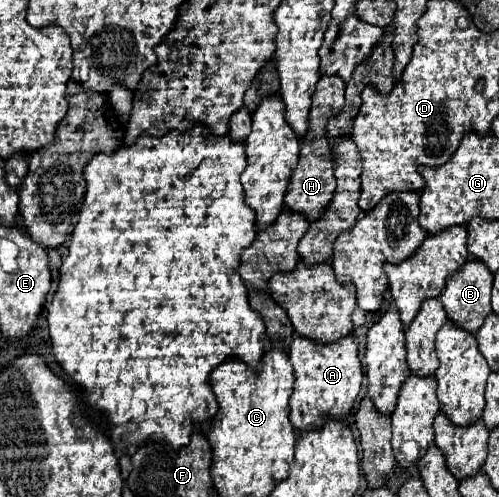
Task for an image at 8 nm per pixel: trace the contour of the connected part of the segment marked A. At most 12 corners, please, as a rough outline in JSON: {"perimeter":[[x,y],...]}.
{"perimeter":[[353,335],[295,337],[289,421],[299,433],[343,419],[363,385]]}

